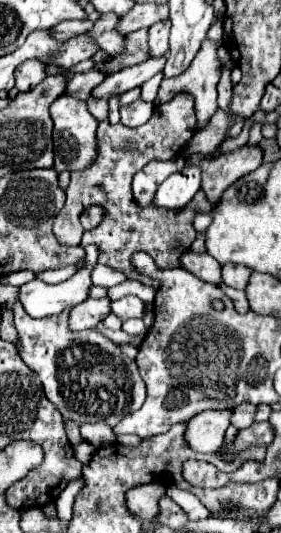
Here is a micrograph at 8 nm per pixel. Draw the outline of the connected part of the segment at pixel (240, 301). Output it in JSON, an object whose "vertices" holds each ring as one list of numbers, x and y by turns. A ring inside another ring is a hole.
{"vertices":[[220,283,218,287,222,289,222,293,226,293,226,295,232,299,234,307,238,309,238,313,246,313,246,311,248,311,248,301,246,301,246,295,244,295,244,291,236,291,236,289,232,289,232,287,224,285,224,283]]}

